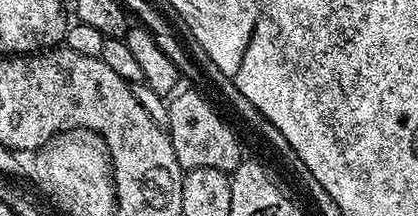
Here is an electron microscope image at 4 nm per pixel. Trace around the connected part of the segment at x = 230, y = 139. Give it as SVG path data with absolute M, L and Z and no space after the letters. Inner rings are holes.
M179 91L169 101L169 106L168 135L172 142L172 150L176 150L179 169L211 168L229 174L239 168L244 153L237 134L230 129L229 122L200 93Z

